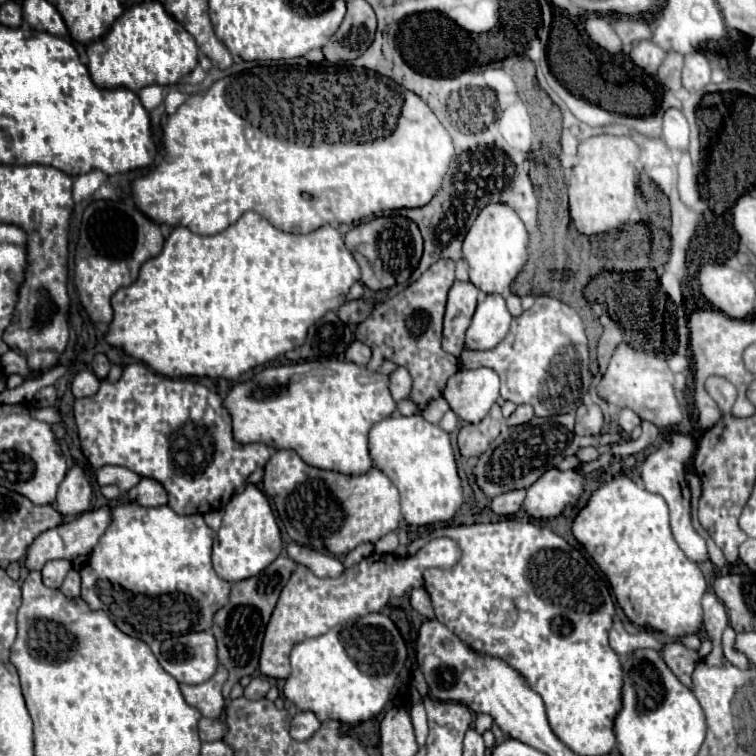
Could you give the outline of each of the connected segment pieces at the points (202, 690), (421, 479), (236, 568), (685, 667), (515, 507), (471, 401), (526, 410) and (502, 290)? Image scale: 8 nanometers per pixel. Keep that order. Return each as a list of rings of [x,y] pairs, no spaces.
[[[220,664],[216,674],[204,682],[204,684],[198,684],[198,686],[188,686],[188,684],[182,684],[180,690],[186,698],[188,704],[196,706],[202,716],[206,718],[218,718],[224,710],[224,698],[222,698],[222,684],[228,680],[228,674],[226,674],[226,668]]]
[[[394,414],[370,430],[370,456],[398,488],[402,516],[408,524],[426,526],[452,520],[464,504],[462,480],[458,476],[454,450],[448,432],[426,422],[422,416]]]
[[[248,484],[246,490],[232,496],[232,500],[224,508],[222,526],[212,546],[213,568],[222,580],[234,584],[262,572],[266,566],[270,566],[270,562],[278,558],[280,550],[282,538],[270,502],[254,484]]]
[[[666,642],[662,648],[662,658],[666,662],[666,666],[670,666],[670,670],[674,670],[674,674],[678,674],[678,680],[684,686],[694,686],[692,684],[692,672],[696,668],[696,662],[700,660],[696,650],[688,650],[682,642]]]
[[[520,488],[520,490],[510,490],[510,492],[506,492],[506,494],[494,496],[492,502],[490,502],[490,508],[492,508],[492,512],[498,514],[498,516],[510,516],[510,514],[516,514],[516,512],[520,510],[524,498],[526,498],[526,490],[524,490],[524,488]]]
[[[490,368],[458,370],[448,380],[442,396],[464,422],[478,424],[500,396],[500,378]]]
[[[518,406],[516,408],[516,412],[508,418],[508,424],[510,426],[518,426],[518,424],[524,424],[524,422],[528,422],[530,418],[534,416],[534,412],[532,412],[532,406]]]
[[[488,204],[464,238],[464,260],[470,266],[470,282],[484,294],[510,294],[510,284],[528,260],[528,236],[518,214],[506,204]]]

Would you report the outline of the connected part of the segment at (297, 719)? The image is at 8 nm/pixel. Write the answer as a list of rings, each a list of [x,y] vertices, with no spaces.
[[[298,712],[292,718],[292,726],[290,726],[290,736],[294,740],[308,740],[316,730],[320,728],[318,718],[314,716],[314,712]]]

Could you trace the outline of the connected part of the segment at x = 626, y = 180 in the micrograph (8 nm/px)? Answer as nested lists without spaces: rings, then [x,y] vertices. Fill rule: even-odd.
[[[592,136],[578,146],[578,164],[568,178],[571,221],[582,234],[600,234],[628,222],[638,192],[638,144],[630,136]]]

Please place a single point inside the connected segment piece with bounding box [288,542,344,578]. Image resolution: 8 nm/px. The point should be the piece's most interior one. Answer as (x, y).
(322, 565)

